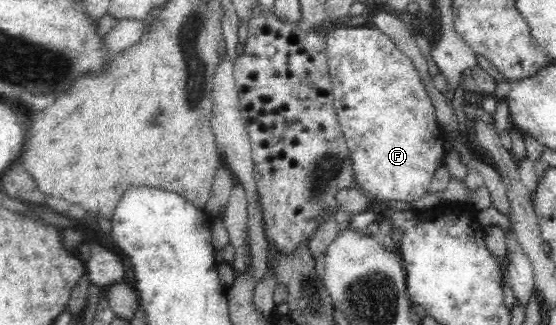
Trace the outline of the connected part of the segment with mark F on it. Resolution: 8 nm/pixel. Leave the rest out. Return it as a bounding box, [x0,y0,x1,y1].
[326,26,447,203]

